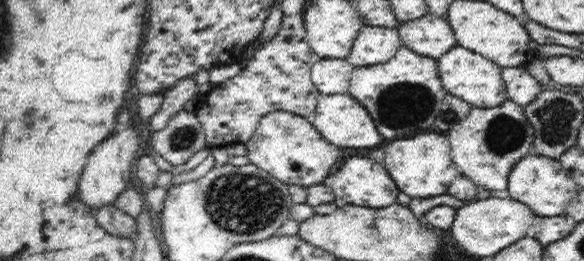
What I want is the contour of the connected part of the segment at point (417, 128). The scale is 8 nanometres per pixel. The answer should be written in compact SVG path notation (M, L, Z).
M403 45L386 63L357 67L347 92L368 109L382 137L410 139L432 125L434 113L449 94L438 79L436 63L436 59L422 57Z

